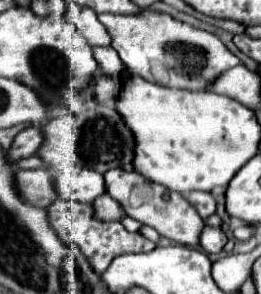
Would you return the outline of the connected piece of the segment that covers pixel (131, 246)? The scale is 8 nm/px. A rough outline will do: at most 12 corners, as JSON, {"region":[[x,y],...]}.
{"region":[[57,200],[53,230],[103,274],[111,260],[155,248],[93,204]]}

